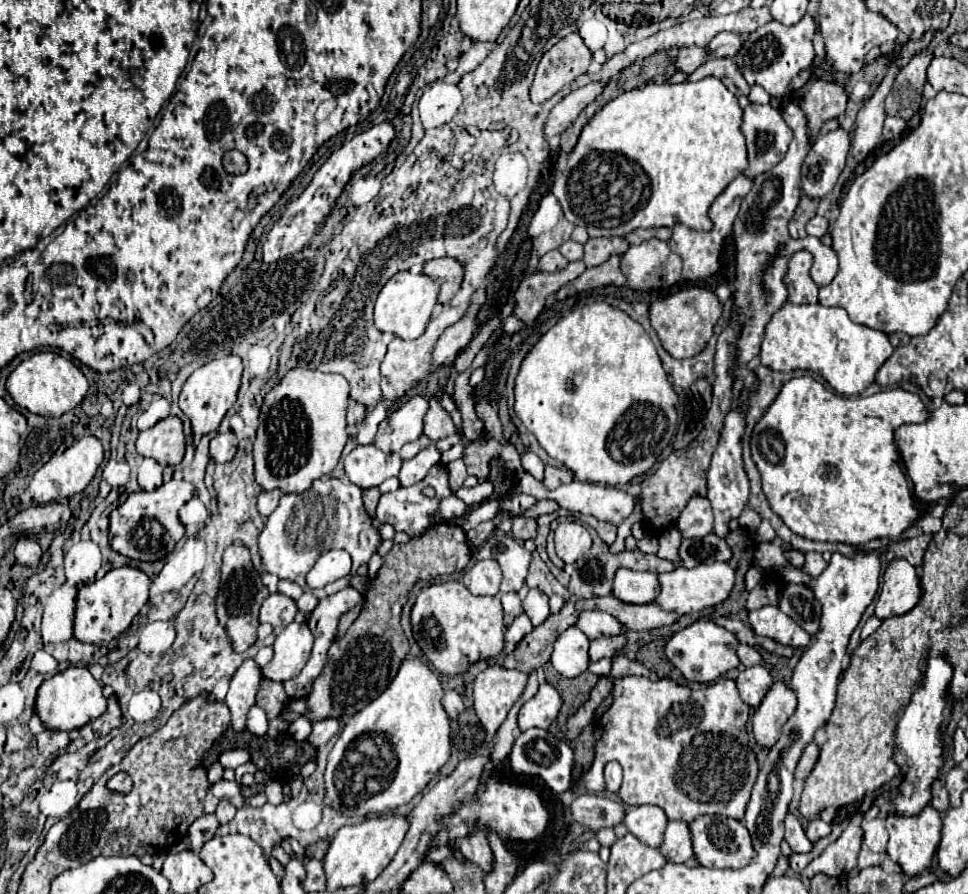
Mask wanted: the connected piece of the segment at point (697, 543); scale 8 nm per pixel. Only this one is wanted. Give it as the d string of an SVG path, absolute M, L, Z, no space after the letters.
M701 537L701 539L683 539L681 547L679 547L679 559L681 559L681 567L693 569L701 563L709 563L713 559L715 561L729 561L731 559L731 551L725 543L725 539L721 537Z

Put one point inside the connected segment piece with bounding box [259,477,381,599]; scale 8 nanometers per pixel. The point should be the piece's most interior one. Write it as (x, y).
(293, 538)

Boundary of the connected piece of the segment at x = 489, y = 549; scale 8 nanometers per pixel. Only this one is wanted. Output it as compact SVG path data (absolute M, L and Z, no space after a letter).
M491 535L481 543L475 561L495 559L503 569L503 593L519 591L527 577L531 553L507 535Z

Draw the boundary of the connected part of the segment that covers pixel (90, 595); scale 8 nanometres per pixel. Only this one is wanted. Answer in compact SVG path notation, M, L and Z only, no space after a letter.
M119 567L111 569L105 577L85 585L77 593L77 609L75 609L75 637L83 643L103 643L119 637L129 629L135 615L139 615L141 607L149 599L151 579L137 567Z

